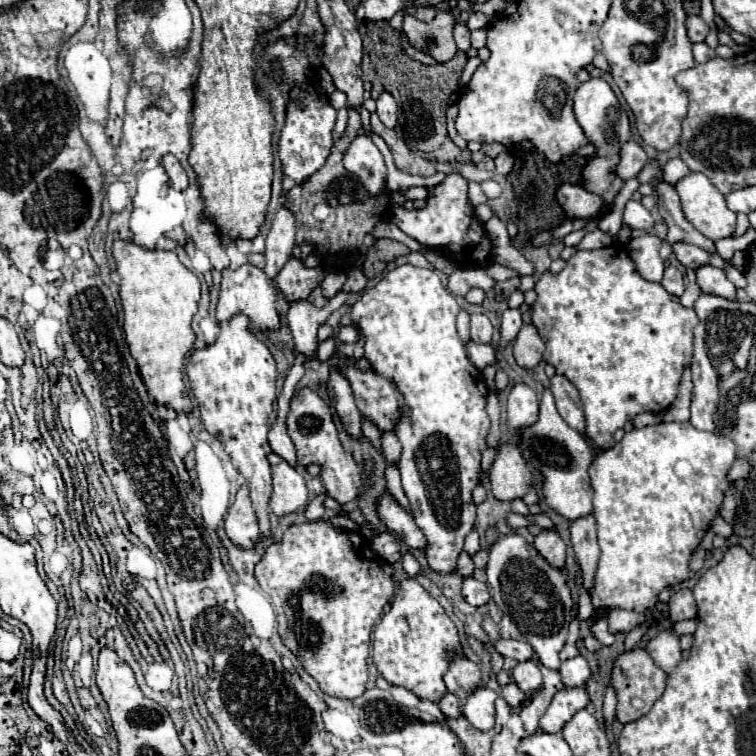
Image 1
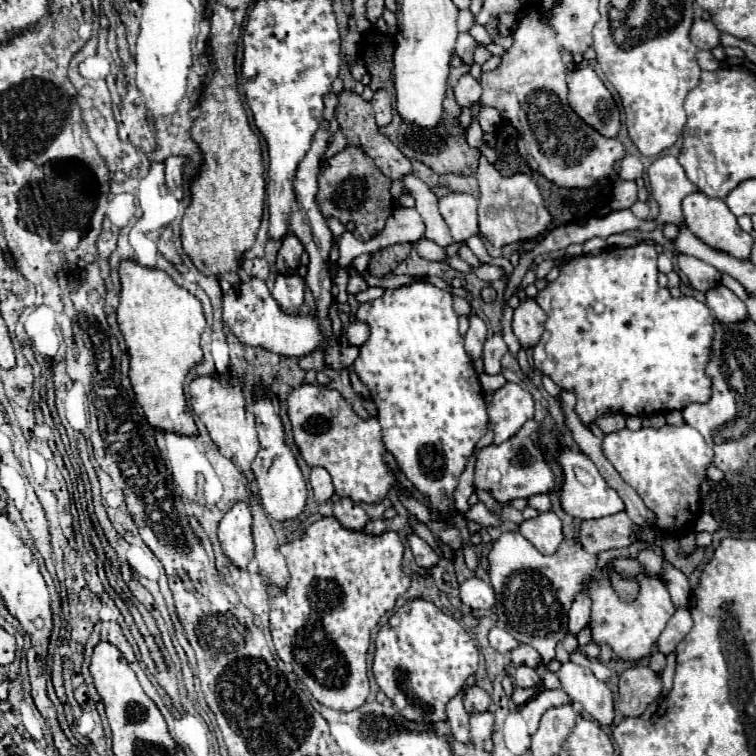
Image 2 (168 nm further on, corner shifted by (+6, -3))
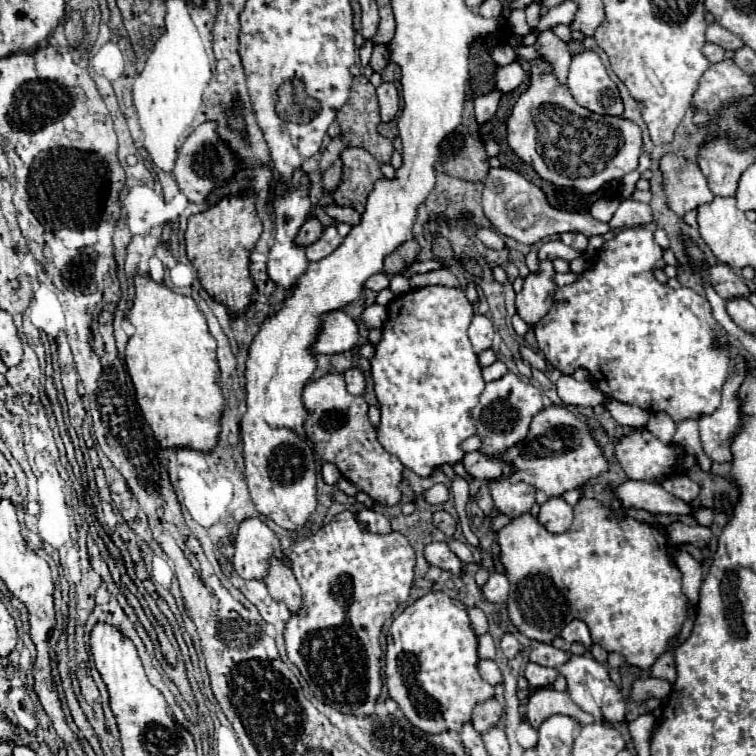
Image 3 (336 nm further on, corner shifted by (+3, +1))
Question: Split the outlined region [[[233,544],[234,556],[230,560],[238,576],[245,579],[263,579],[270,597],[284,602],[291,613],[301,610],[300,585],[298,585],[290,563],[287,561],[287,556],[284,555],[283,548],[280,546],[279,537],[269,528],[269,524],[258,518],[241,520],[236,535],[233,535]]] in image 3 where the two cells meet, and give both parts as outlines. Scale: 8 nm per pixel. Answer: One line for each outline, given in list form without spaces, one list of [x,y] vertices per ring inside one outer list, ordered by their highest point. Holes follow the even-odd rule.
[[[258,518],[241,520],[236,535],[233,535],[234,556],[230,558],[232,567],[238,576],[245,579],[260,580],[266,576],[268,561],[277,554],[277,558],[287,561],[279,537],[269,528],[269,524]]]
[[[277,554],[271,556],[263,582],[266,583],[270,597],[284,602],[289,612],[301,610],[301,589],[289,561],[277,558]]]

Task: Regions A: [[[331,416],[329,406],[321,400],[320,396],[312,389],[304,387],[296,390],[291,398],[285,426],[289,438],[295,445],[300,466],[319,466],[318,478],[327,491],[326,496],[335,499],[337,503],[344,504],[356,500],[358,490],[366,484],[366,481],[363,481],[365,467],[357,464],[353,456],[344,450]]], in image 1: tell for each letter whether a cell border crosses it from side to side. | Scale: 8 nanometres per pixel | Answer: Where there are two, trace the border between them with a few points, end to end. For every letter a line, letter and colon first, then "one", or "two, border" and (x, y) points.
A: one

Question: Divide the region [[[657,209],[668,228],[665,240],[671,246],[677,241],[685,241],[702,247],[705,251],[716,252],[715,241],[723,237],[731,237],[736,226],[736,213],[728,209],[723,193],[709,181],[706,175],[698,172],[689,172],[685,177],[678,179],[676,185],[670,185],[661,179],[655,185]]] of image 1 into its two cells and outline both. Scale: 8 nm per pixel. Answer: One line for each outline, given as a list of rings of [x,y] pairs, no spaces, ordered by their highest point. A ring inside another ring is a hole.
[[[689,172],[685,177],[678,179],[675,191],[679,194],[681,210],[685,219],[711,241],[715,242],[723,237],[731,237],[736,226],[736,213],[728,209],[723,193],[709,181],[706,175],[698,172]]]
[[[661,179],[657,185],[655,185],[656,198],[657,198],[657,209],[661,216],[659,219],[663,220],[668,228],[667,237],[665,240],[671,246],[677,241],[685,241],[685,243],[691,243],[702,247],[705,251],[716,252],[716,246],[711,239],[704,237],[703,234],[699,233],[683,214],[680,205],[680,198],[675,186],[670,185],[667,181]]]

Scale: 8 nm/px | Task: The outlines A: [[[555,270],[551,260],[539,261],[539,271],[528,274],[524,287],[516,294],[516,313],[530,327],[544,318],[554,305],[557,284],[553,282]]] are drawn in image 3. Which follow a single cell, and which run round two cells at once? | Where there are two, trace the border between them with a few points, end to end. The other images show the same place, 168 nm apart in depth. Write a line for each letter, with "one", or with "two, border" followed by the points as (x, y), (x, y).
A: one

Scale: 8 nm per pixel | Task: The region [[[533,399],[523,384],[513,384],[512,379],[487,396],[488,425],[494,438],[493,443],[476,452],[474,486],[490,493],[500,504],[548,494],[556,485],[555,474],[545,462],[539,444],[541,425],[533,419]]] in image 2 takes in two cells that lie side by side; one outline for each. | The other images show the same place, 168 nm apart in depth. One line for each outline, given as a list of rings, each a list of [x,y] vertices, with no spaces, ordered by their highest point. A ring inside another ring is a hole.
[[[512,379],[487,396],[488,425],[493,431],[494,444],[509,440],[525,422],[534,418],[533,399],[523,384],[513,384]]]
[[[531,419],[509,440],[501,444],[491,443],[477,450],[474,465],[475,489],[485,490],[500,504],[510,503],[518,498],[531,498],[537,494],[548,494],[556,485],[555,474],[545,462],[539,444],[541,425]]]

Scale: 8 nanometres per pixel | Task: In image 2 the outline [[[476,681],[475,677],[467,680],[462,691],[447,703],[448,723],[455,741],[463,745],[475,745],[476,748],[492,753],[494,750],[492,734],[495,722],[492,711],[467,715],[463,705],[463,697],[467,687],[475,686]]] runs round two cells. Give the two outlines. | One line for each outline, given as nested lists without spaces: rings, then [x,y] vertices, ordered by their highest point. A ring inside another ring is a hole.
[[[473,677],[467,680],[466,686],[458,692],[446,706],[448,723],[451,726],[452,738],[463,745],[472,745],[470,739],[470,715],[467,715],[463,705],[463,697],[466,694],[467,687],[476,685],[477,678]]]
[[[492,711],[470,715],[470,739],[476,748],[492,753],[494,743],[492,734],[494,732],[495,718]]]

